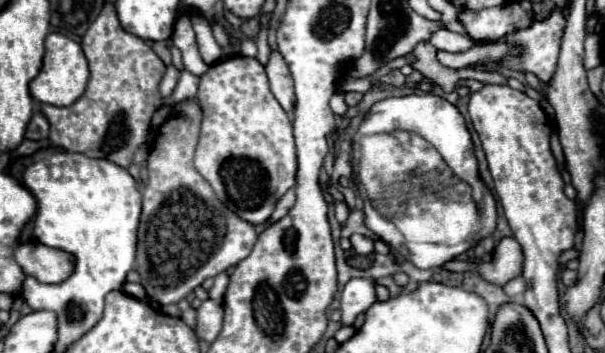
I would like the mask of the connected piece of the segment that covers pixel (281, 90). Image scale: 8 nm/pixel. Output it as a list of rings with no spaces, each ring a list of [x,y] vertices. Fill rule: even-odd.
[[[278,51],[270,53],[270,59],[266,63],[266,75],[270,79],[270,89],[284,111],[294,111],[294,83],[290,79],[290,71],[286,67],[286,61]]]

